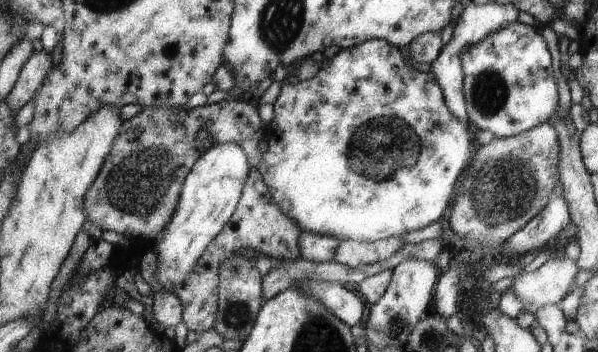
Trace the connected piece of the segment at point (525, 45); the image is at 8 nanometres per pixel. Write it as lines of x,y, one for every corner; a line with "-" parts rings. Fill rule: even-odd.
519,21
491,33
461,54
468,121
477,130
489,130
497,138
514,137
550,121
559,104
553,78
551,52
534,26

